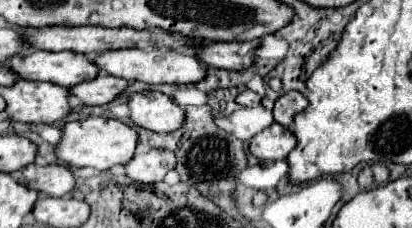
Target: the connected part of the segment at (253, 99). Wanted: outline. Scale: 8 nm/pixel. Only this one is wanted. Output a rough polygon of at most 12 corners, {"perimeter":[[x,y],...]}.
{"perimeter":[[249,88],[237,96],[241,106],[259,106],[261,96]]}

